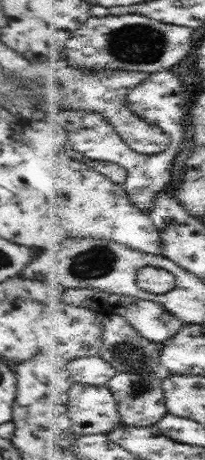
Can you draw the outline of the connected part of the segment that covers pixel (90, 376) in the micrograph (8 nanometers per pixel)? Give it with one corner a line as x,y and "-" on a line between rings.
101,354
70,361
71,374
76,382
95,386
108,385
118,375
118,370

